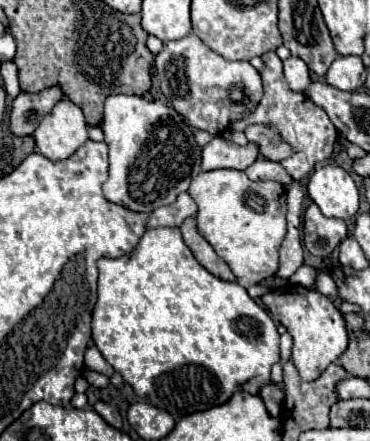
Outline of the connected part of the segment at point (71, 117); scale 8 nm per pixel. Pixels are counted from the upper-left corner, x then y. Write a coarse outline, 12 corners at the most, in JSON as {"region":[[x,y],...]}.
{"region":[[59,100],[35,130],[37,152],[69,158],[87,140],[83,110]]}

